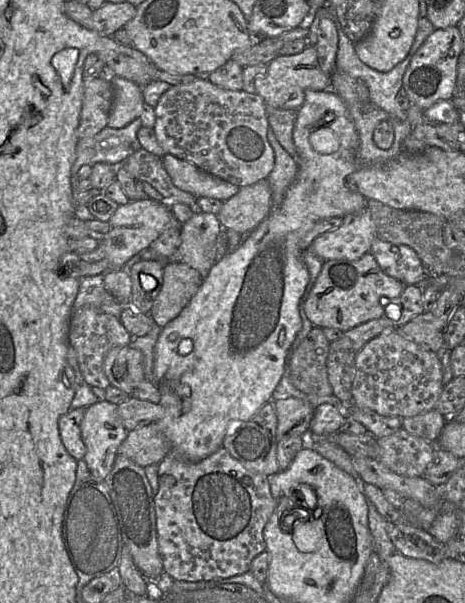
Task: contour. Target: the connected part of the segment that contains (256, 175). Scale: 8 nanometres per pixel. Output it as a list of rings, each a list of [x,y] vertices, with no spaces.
[[[199,77],[187,84],[174,85],[161,95],[154,108],[154,130],[166,153],[241,188],[266,179],[274,168],[274,151],[267,139],[269,124],[266,107],[257,93],[226,90],[212,84],[208,78]]]

